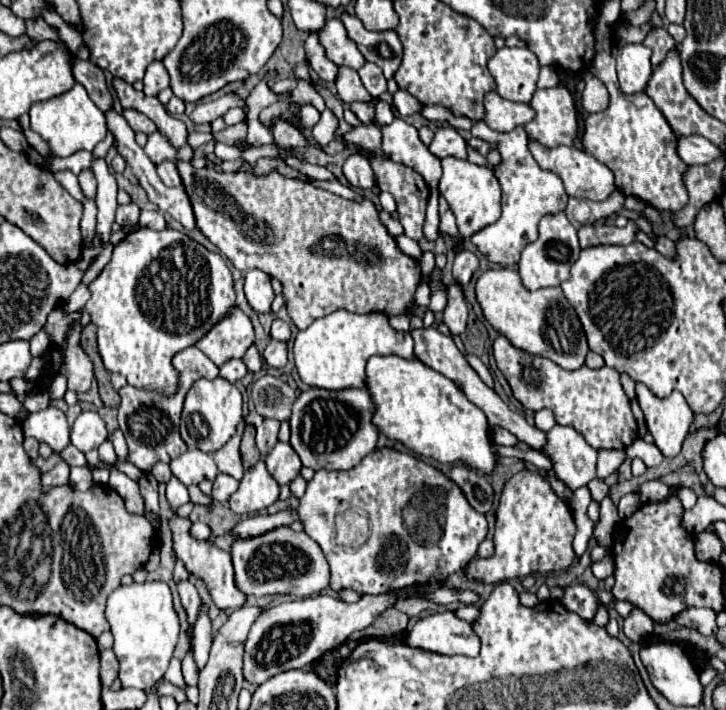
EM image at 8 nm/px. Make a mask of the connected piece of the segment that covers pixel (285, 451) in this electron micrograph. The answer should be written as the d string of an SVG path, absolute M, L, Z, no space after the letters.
M278 441L270 456L266 458L266 466L272 478L280 486L284 486L284 484L292 484L292 480L300 474L302 462L298 460L298 454L290 448L290 444Z

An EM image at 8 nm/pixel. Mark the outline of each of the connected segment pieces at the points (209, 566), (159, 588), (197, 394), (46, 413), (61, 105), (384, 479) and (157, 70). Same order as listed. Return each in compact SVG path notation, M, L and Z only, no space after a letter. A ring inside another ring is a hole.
M174 514L170 520L168 520L168 526L172 530L172 546L174 546L174 556L176 560L182 560L186 570L200 578L210 596L212 596L212 602L220 608L220 610L234 610L234 608L240 608L244 602L246 602L246 594L238 592L236 584L234 584L234 568L232 568L232 560L230 560L230 554L220 550L218 546L214 546L212 542L208 540L196 540L192 534L190 534L190 526L192 522L188 518L182 518L178 514Z
M142 582L116 588L106 606L106 620L114 634L114 654L120 662L120 682L122 686L134 686L140 690L150 690L158 686L168 670L170 658L174 654L180 624L172 606L172 594L164 582Z
M220 376L214 380L200 378L188 390L180 420L180 434L188 448L198 448L202 452L216 452L222 448L236 432L236 424L243 419L243 400L238 388Z
M48 406L36 414L30 414L22 422L24 436L46 442L54 452L62 452L70 444L70 428L64 412L56 406Z
M74 84L70 92L54 96L50 100L36 102L30 108L30 128L48 142L52 154L56 156L70 156L78 150L90 152L100 140L104 140L108 132L104 112L98 110L96 104L88 98L88 92L82 84Z
M392 448L372 450L350 472L318 470L314 478L308 482L306 494L300 498L298 516L300 516L300 522L304 524L304 532L312 540L316 540L318 546L322 548L332 572L330 586L336 592L344 588L354 588L360 594L382 594L382 592L404 588L406 584L416 584L422 580L444 580L450 574L454 574L458 568L466 566L476 556L478 544L488 534L488 522L484 514L474 512L474 508L470 508L470 504L462 496L462 490L450 478L446 478L440 470L424 464L420 458L414 458L404 452L396 452ZM440 494L446 496L446 502L444 502L446 516L442 524L440 524ZM342 504L350 508L360 508L362 512L368 514L370 536L366 544L358 548L346 548L336 542L334 522Z
M154 62L146 68L146 76L144 76L144 94L146 96L156 96L160 90L170 86L170 76L164 68L162 62Z

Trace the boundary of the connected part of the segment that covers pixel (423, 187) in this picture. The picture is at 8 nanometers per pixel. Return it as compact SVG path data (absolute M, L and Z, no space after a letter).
M362 150L362 154L368 158L368 162L370 162L372 170L374 170L376 184L380 186L380 190L390 192L394 196L396 206L398 206L398 220L404 226L404 234L408 238L412 238L412 240L422 240L422 222L424 222L426 202L428 202L428 194L430 194L428 184L424 182L424 178L416 170L412 170L412 168L408 168L404 164L396 164L386 156L376 156L370 150Z

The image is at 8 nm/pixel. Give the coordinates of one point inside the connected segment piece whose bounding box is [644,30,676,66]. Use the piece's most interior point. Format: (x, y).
(659, 41)

